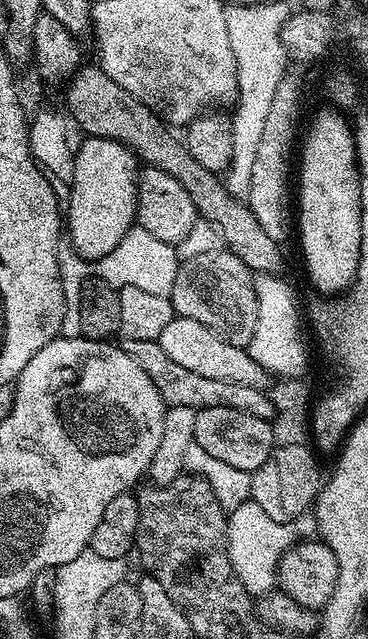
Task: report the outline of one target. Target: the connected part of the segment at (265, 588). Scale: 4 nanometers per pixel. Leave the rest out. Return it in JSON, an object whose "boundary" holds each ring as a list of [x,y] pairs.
{"boundary":[[[248,499],[233,511],[227,512],[227,517],[228,556],[238,581],[242,581],[248,594],[253,597],[273,594],[278,583],[280,564],[298,539],[292,532],[293,524],[274,521],[274,517],[269,517],[262,505],[258,505],[253,499]]]}

